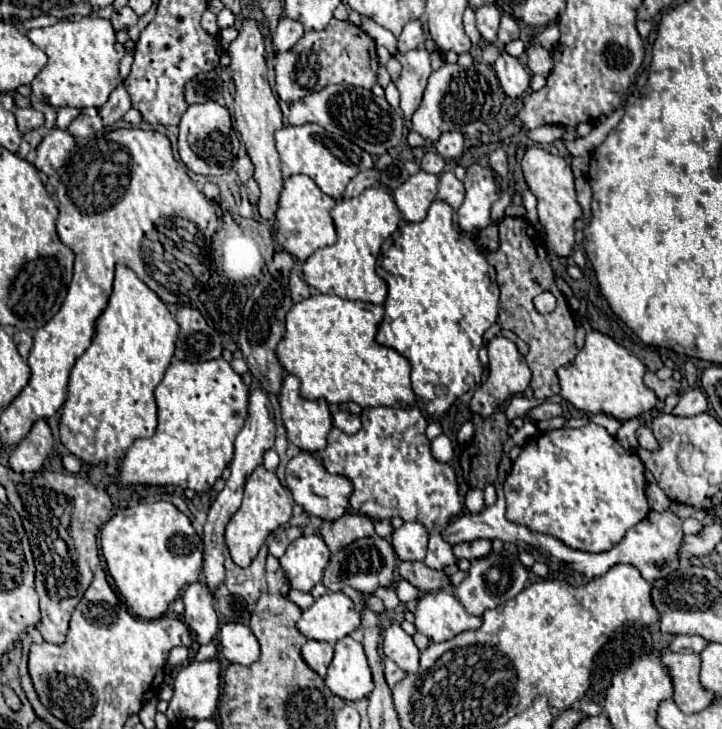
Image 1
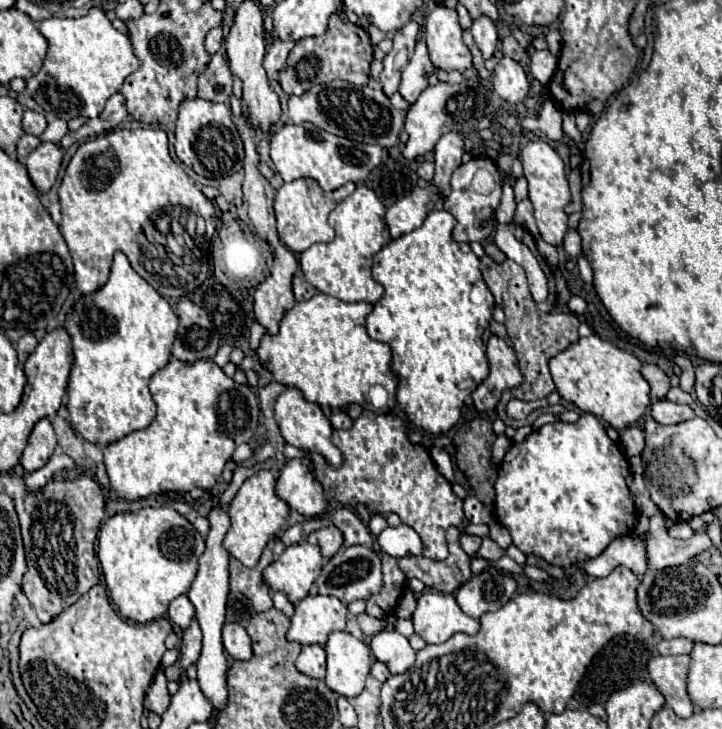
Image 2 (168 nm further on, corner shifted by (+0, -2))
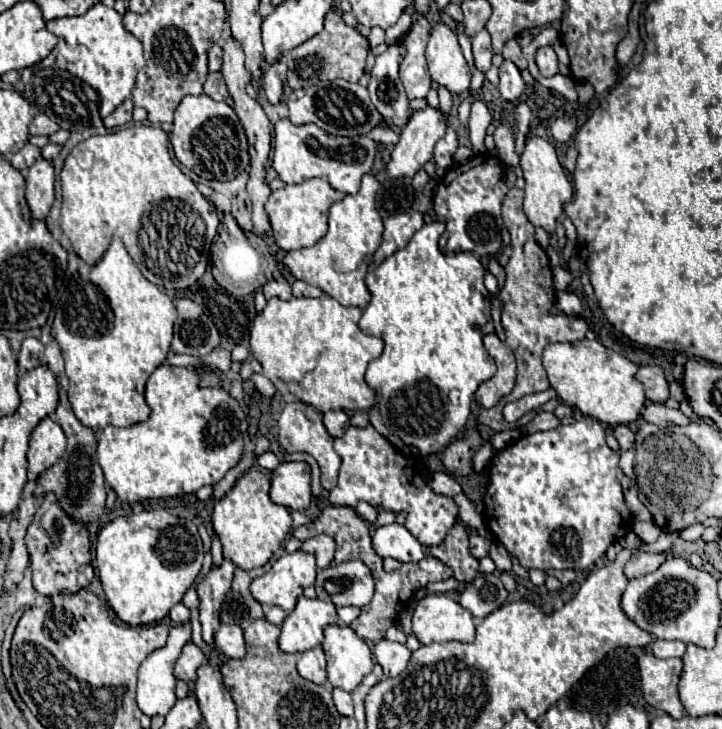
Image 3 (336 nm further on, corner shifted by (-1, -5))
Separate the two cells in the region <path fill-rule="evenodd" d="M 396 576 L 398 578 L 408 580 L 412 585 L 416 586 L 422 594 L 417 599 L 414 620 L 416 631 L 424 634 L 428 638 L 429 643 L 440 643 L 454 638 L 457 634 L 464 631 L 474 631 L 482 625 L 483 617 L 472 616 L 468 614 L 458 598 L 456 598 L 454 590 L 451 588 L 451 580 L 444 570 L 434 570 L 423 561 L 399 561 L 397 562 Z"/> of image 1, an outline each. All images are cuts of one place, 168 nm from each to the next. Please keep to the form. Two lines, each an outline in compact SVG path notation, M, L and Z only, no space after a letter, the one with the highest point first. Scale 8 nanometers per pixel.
M399 561L395 571L398 578L411 582L421 594L451 588L450 577L443 569L434 570L423 561Z
M452 589L423 593L417 602L413 623L429 643L450 640L464 631L478 630L482 625L483 617L468 614Z

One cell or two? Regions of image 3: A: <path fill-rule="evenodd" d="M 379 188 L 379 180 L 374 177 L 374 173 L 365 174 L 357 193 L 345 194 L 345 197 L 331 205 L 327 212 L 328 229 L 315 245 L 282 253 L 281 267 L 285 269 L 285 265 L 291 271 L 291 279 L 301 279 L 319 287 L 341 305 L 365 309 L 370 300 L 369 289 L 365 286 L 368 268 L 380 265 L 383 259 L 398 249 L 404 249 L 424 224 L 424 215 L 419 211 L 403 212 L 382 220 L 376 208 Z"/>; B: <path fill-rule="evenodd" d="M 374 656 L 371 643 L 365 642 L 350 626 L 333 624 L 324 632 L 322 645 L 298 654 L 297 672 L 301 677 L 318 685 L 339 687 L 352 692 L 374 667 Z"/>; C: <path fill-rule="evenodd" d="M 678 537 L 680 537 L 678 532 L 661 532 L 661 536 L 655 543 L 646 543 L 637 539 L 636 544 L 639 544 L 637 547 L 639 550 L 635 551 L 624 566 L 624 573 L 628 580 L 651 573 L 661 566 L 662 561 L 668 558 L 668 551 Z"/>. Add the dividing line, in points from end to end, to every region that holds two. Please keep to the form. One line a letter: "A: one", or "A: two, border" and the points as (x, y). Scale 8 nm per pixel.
A: two, border (384, 220), (380, 243), (372, 253), (371, 265)
B: two, border (322, 645), (325, 656), (326, 676), (329, 684)
C: two, border (639, 549), (642, 548), (645, 551), (667, 551)

